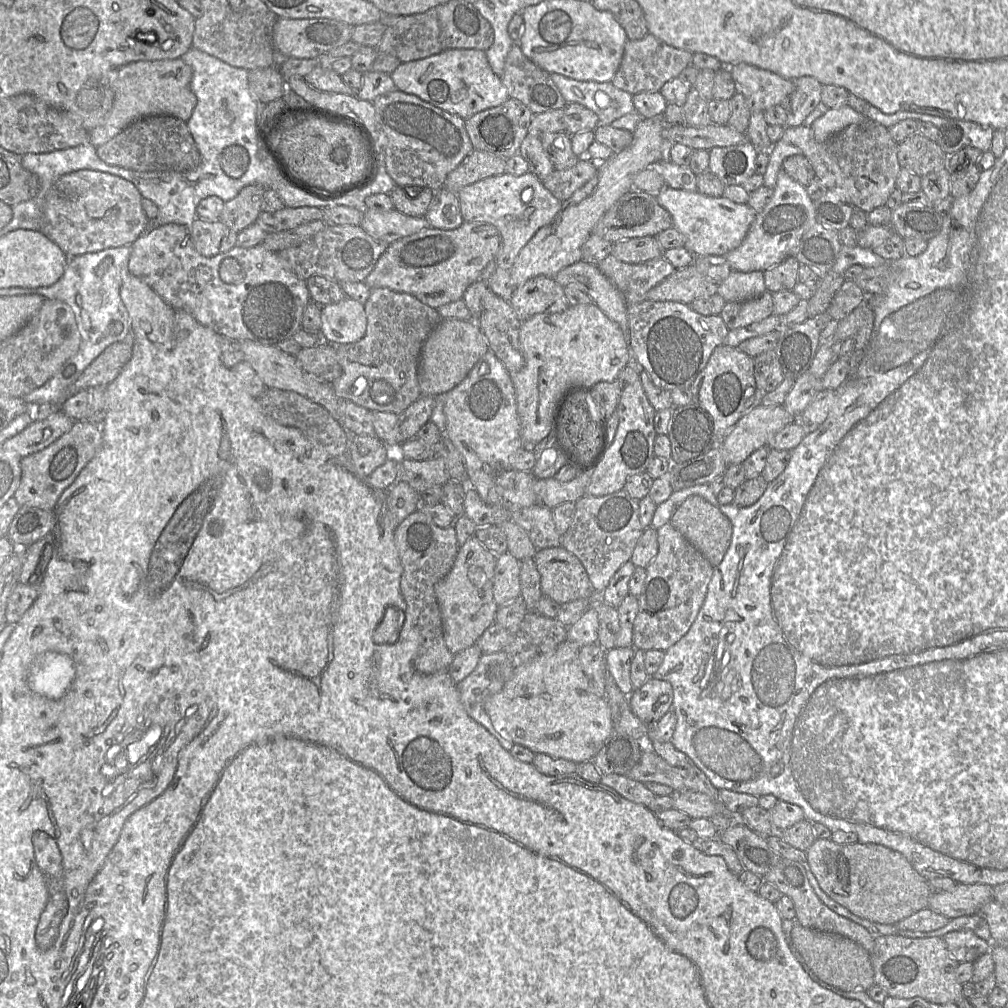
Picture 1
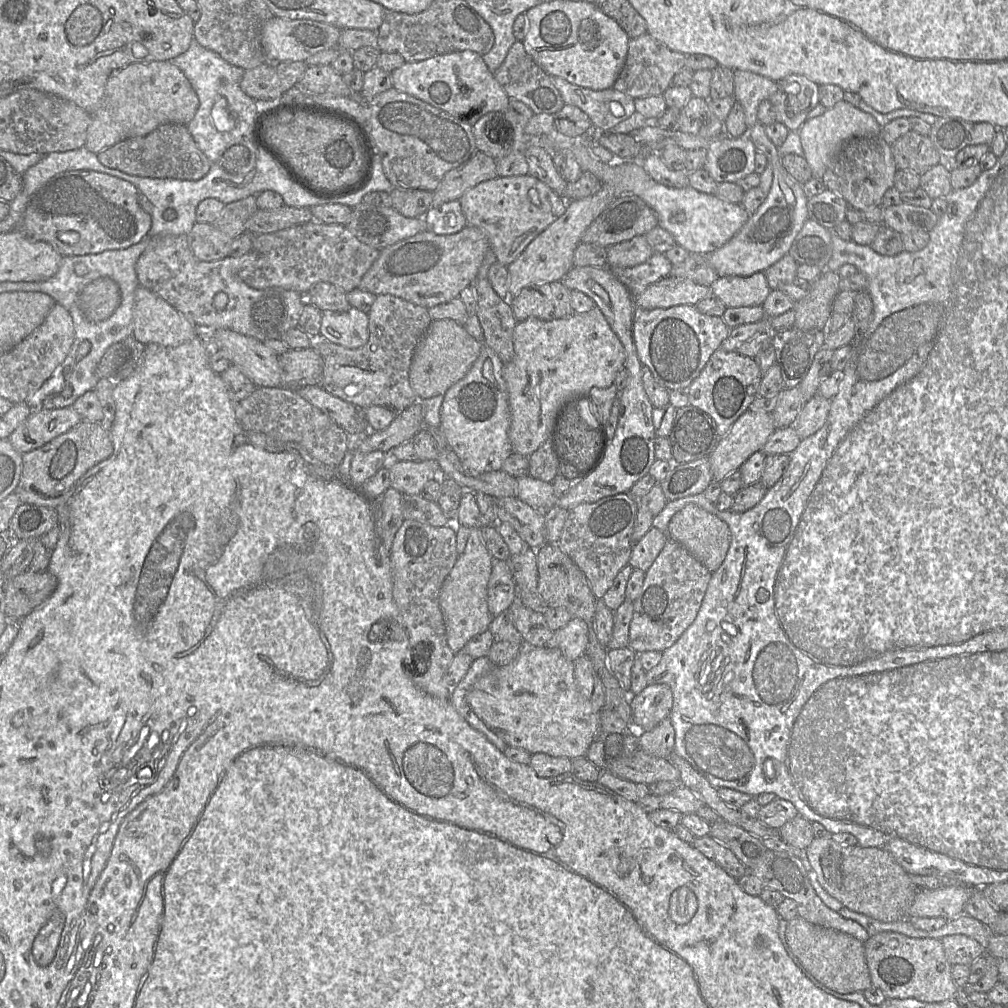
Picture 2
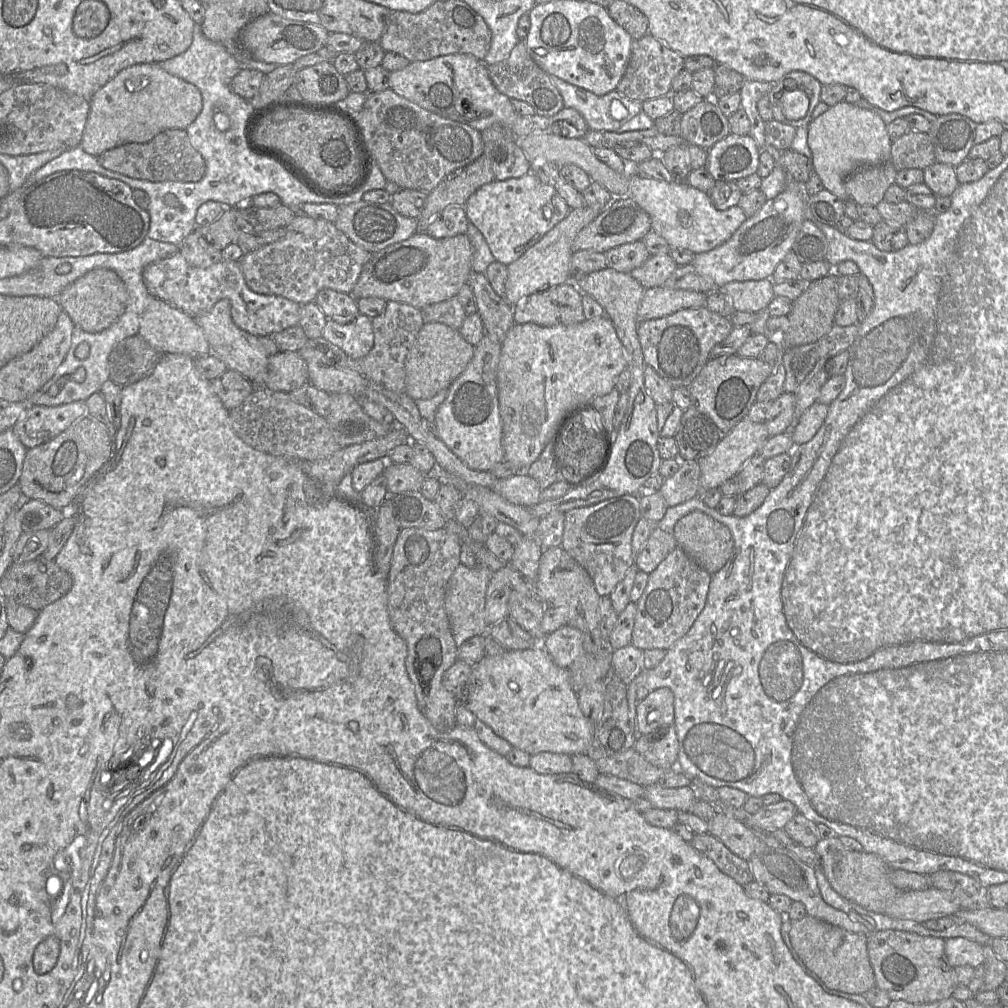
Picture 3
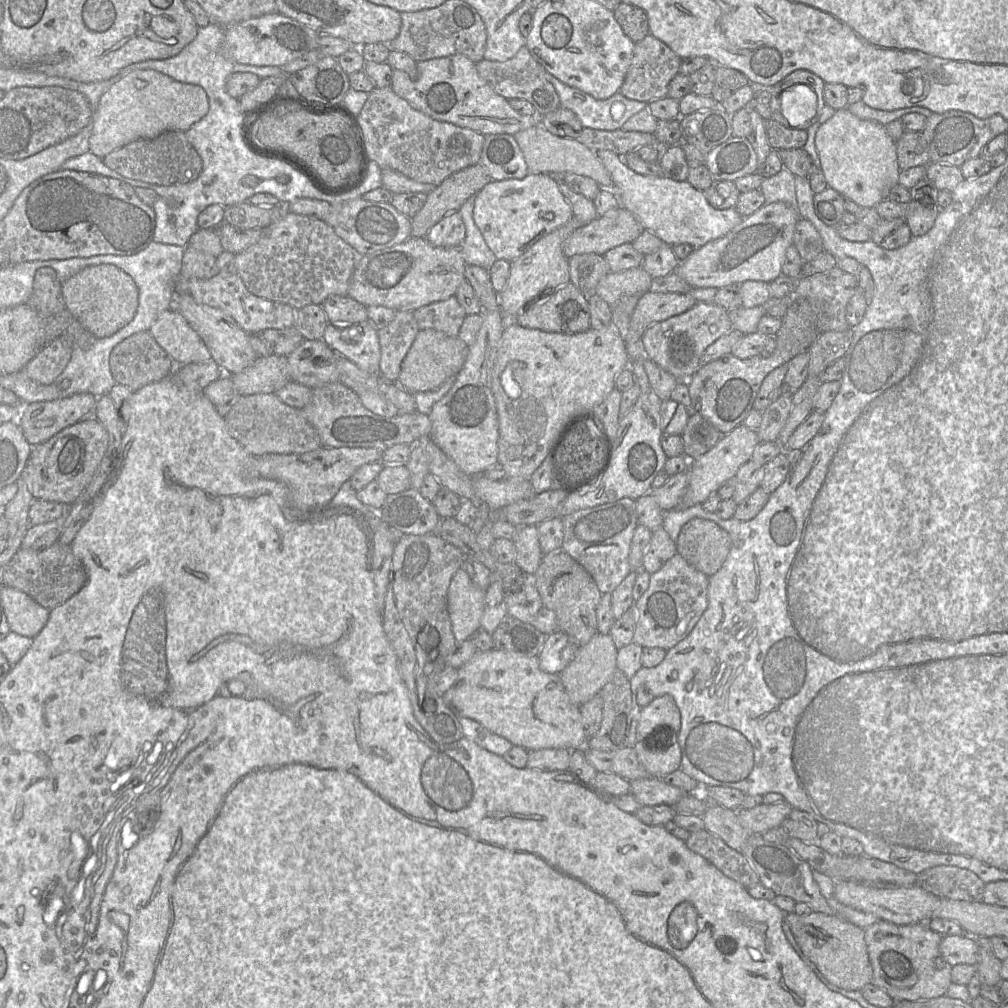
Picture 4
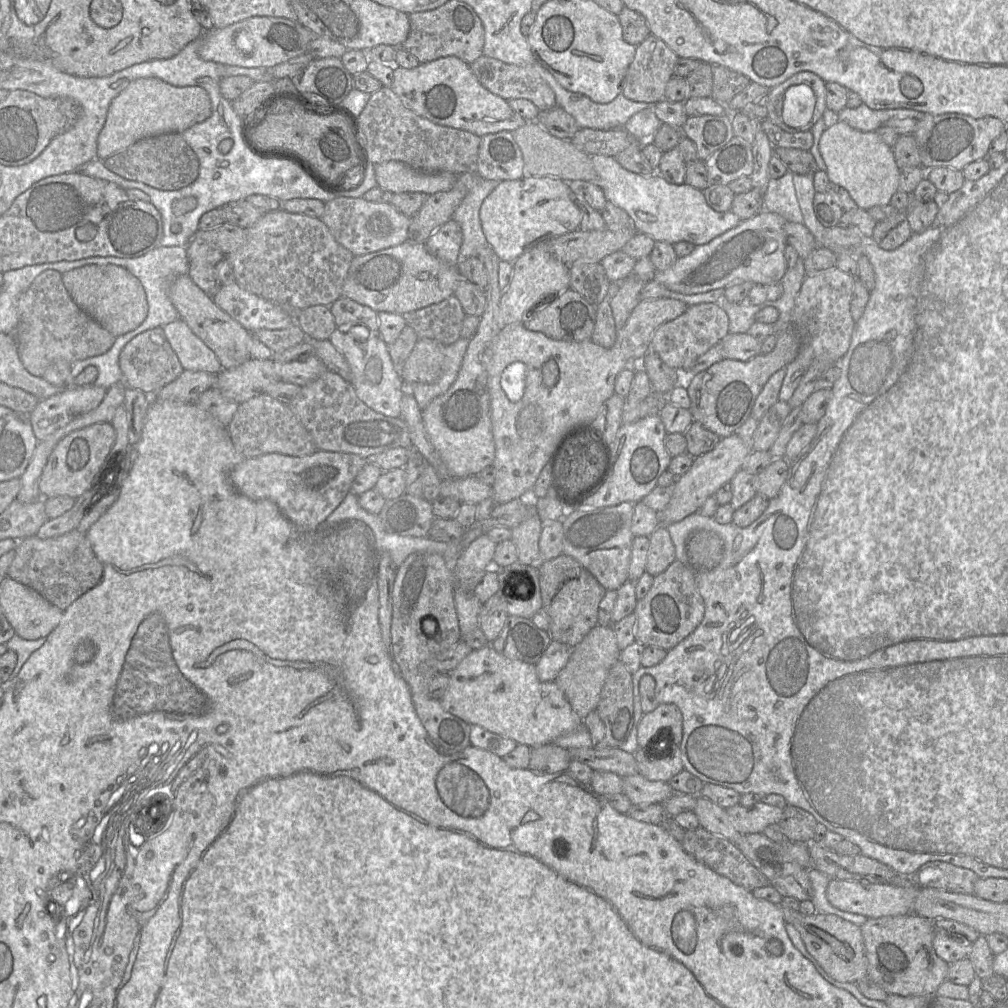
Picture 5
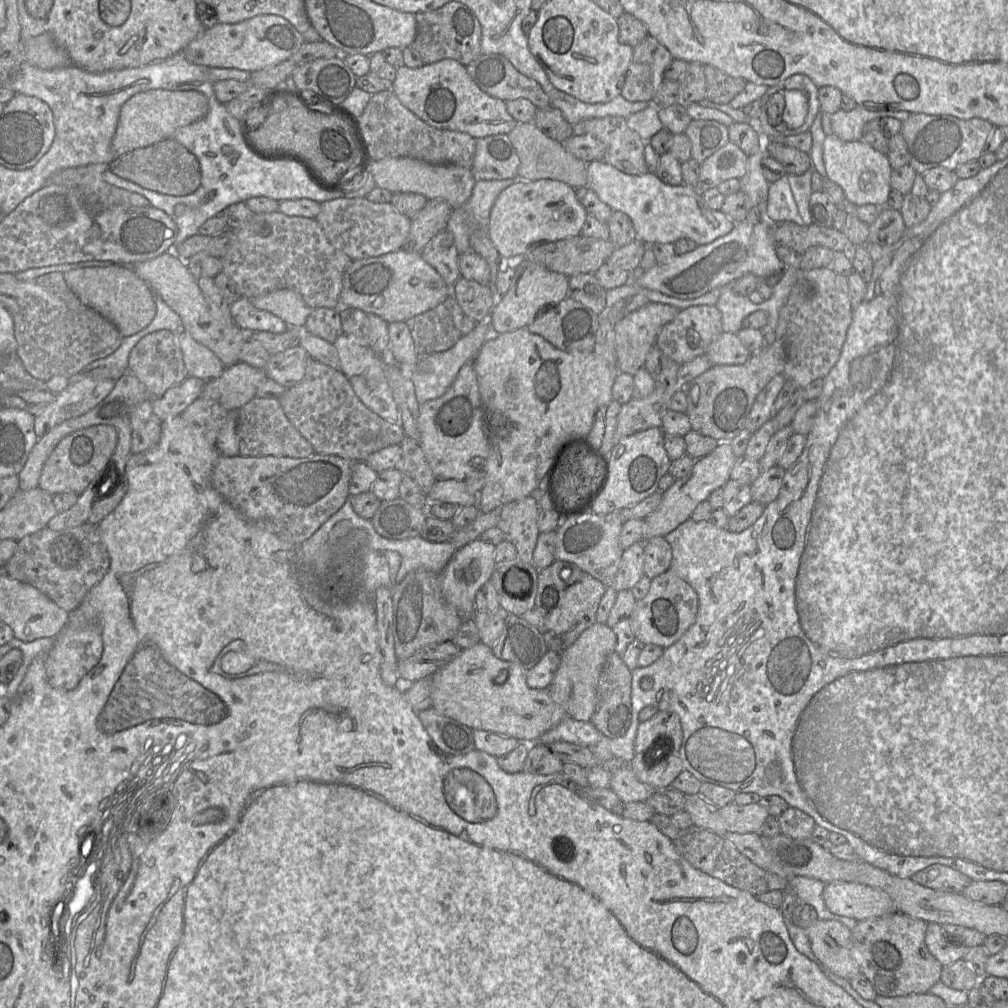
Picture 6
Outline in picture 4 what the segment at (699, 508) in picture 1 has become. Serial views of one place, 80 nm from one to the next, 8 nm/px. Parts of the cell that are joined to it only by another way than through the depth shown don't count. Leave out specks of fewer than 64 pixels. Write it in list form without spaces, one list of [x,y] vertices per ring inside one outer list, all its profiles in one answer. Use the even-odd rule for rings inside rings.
[[[698,517],[682,526],[675,542],[677,553],[708,577],[722,567],[731,548],[726,530],[711,520]]]

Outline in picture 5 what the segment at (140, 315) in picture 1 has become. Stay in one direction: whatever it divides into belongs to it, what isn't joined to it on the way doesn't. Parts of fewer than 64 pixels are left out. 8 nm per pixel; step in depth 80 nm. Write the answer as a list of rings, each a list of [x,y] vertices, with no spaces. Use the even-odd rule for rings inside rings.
[[[178,318],[161,328],[184,370],[204,371],[214,375],[222,370],[214,352],[191,331],[183,320]]]

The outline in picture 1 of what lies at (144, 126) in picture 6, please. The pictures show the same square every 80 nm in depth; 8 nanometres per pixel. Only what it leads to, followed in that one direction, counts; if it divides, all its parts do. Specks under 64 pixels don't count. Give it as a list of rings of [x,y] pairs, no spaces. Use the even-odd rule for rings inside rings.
[[[181,58],[136,61],[118,68],[109,78],[109,86],[114,91],[113,106],[105,120],[89,134],[88,142],[95,148],[107,143],[135,121],[152,116],[173,116],[187,122],[197,104],[196,95],[191,89],[192,69]]]

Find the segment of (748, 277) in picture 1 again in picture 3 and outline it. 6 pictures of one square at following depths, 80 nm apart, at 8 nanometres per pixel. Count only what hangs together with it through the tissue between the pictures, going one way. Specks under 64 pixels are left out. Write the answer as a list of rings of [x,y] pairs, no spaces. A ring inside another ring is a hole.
[[[761,279],[729,282],[717,290],[731,299],[734,311],[757,313],[767,308],[775,297],[772,286],[772,279]]]

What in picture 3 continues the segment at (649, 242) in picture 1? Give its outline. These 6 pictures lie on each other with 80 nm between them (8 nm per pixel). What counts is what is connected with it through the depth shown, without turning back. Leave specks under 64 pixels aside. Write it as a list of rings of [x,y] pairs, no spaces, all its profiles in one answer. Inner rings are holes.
[[[641,240],[625,243],[608,250],[605,253],[607,267],[623,273],[643,265],[650,257],[646,246]]]

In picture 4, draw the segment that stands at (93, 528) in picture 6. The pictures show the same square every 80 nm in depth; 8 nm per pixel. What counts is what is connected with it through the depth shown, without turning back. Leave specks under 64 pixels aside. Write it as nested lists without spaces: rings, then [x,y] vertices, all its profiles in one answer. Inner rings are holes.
[[[54,543],[40,550],[19,548],[6,566],[2,585],[19,590],[42,607],[52,610],[81,590],[87,582],[87,573],[70,545]]]

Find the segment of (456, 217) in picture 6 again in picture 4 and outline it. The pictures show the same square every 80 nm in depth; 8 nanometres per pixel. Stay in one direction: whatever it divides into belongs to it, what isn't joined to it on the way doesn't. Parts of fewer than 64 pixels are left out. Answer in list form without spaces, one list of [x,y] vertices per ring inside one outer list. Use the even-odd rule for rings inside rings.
[[[471,196],[459,210],[466,229],[465,239],[461,244],[461,252],[466,265],[488,269],[496,258],[473,220],[474,202],[475,196]]]

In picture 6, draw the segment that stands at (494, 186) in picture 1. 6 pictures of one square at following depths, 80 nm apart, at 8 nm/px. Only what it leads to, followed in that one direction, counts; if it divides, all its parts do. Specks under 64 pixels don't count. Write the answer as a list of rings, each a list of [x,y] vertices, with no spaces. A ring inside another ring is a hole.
[[[516,179],[495,200],[486,233],[504,264],[524,258],[536,247],[581,234],[587,211],[578,201],[576,189],[551,179],[524,181]]]

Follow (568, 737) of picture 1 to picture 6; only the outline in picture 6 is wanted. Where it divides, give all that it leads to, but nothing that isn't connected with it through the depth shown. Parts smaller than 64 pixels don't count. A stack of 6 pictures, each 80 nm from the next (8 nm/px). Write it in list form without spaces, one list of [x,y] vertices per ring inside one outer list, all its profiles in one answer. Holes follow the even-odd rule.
[[[480,641],[470,648],[462,649],[453,660],[430,676],[432,707],[439,714],[471,729],[485,730],[533,744],[541,735],[556,727],[567,714],[562,706],[553,701],[548,688],[533,689],[527,685],[527,671],[517,663],[497,658],[493,649]]]

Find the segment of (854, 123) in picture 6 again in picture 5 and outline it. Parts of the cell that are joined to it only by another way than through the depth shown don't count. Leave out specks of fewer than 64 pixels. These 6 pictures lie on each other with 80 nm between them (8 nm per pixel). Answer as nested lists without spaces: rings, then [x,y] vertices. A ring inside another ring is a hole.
[[[862,102],[854,109],[844,108],[838,112],[838,120],[847,123],[852,128],[859,131],[876,131],[879,127],[886,125],[886,122],[894,119],[913,118],[921,120],[923,113],[913,109],[884,109],[875,110]]]

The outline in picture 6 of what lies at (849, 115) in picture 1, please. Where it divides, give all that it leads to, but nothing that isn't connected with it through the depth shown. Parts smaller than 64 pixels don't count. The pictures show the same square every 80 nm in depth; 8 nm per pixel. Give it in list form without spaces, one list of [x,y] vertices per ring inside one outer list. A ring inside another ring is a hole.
[[[835,134],[826,135],[823,142],[823,161],[827,179],[839,185],[853,206],[873,204],[886,207],[891,187],[891,167],[887,155],[862,140],[845,142]]]

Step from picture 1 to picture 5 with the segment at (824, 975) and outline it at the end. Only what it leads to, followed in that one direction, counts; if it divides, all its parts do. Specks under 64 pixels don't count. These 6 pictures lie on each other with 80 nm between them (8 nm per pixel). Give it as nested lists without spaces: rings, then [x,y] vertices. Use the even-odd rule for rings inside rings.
[[[782,908],[782,913],[785,922],[796,928],[808,953],[829,977],[842,983],[857,983],[867,978],[868,961],[860,926],[833,914],[804,916],[789,908]]]

